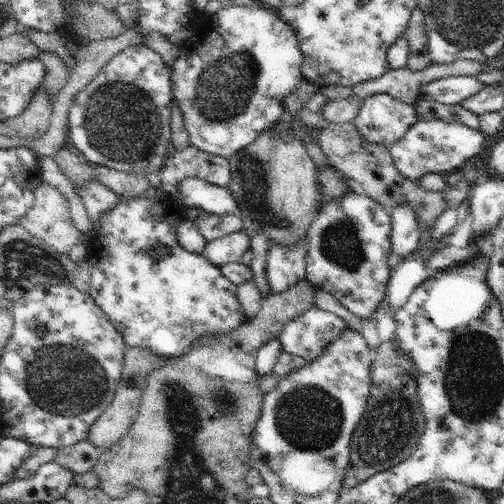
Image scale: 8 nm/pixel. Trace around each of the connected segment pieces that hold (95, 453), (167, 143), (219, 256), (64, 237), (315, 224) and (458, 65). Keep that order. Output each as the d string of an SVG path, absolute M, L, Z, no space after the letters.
M85 440L59 450L53 461L80 475L91 470L101 453L100 448L92 446Z
M145 43L116 54L74 99L67 126L73 146L94 165L126 173L159 173L176 150L171 139L172 69Z
M244 229L226 234L206 243L203 255L216 266L239 263L242 256L251 248L251 241Z
M41 181L36 188L36 198L34 199L32 208L20 218L18 224L24 226L34 238L42 240L49 244L56 252L67 254L80 244L81 234L74 227L74 222L70 218L70 203L58 188L52 184Z
M355 190L324 204L310 223L306 236L310 240L306 256L305 279L314 288L329 292L348 312L370 320L386 296L386 284L392 267L392 216L376 200Z
M462 60L458 62L452 62L450 64L434 64L430 65L424 70L414 72L408 70L408 68L406 67L402 69L389 69L386 74L383 74L380 78L377 78L376 80L356 84L356 86L353 86L352 88L334 85L321 87L320 93L324 94L324 96L326 96L328 100L346 100L346 98L352 98L352 96L356 96L358 100L362 101L365 98L368 98L368 96L372 96L378 93L386 93L390 94L390 96L393 96L394 98L397 98L398 100L400 100L400 102L404 102L404 104L416 105L418 101L417 96L419 89L424 84L430 84L430 82L440 80L440 78L448 78L449 76L478 76L478 74L480 74L481 72L484 72L485 70L490 70L493 67L495 67L495 64L489 64L486 61L476 62L476 60Z

